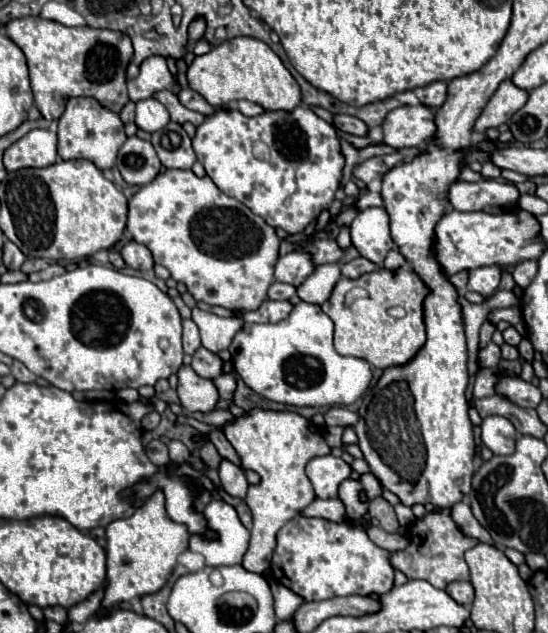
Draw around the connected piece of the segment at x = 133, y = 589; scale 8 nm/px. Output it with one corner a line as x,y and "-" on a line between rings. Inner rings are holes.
156,490
130,518
110,522
106,526
108,578
102,608
114,608
120,602
160,592
176,566
176,558
188,550
188,538
188,526
172,522
166,516
162,490

